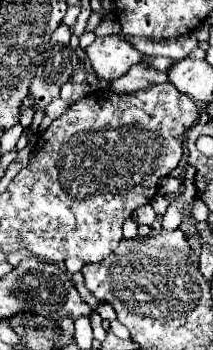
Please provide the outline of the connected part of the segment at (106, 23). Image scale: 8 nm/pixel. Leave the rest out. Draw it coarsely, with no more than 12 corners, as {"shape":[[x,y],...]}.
{"shape":[[104,18],[94,30],[95,35],[122,35],[115,19]]}

